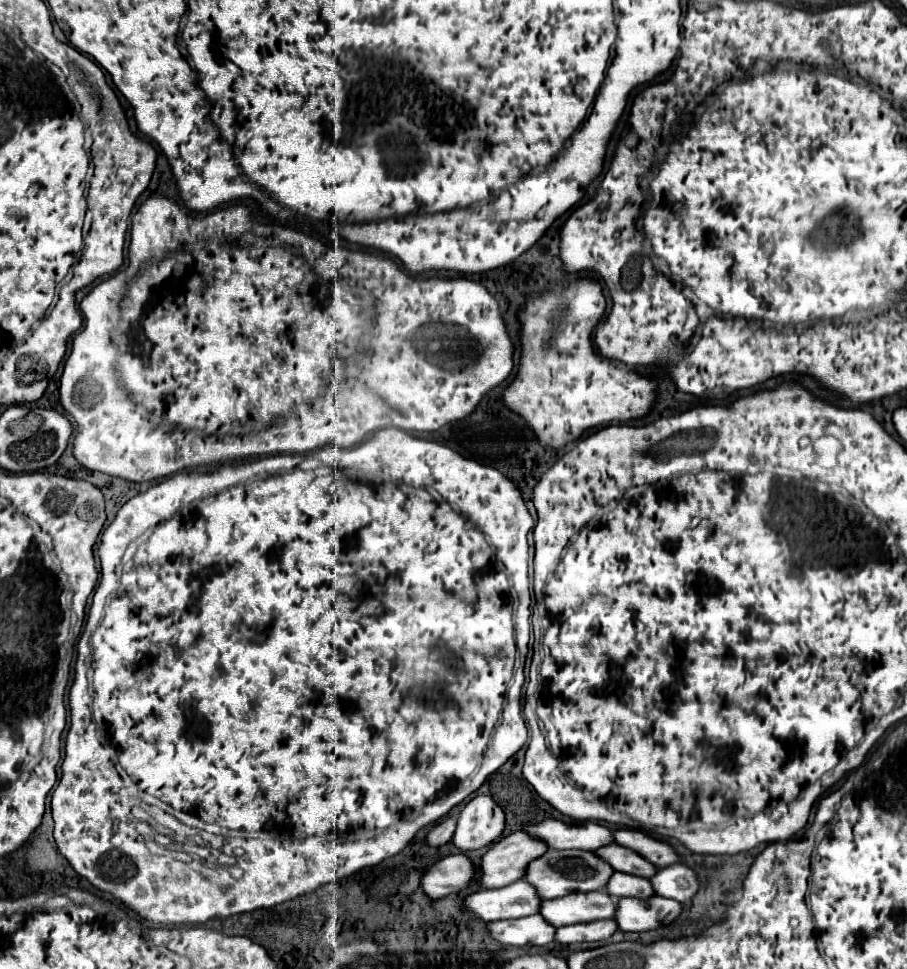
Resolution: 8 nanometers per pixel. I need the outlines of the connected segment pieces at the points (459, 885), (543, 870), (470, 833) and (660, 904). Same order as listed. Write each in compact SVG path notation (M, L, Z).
M456 854L426 866L422 870L420 886L430 898L436 900L462 890L464 886L470 884L472 876L474 876L474 866L470 858L464 854Z
M548 850L546 854L542 854L540 858L532 860L526 866L526 872L524 872L522 880L532 884L542 900L550 900L550 898L566 896L570 892L600 890L602 884L606 884L606 876L610 876L610 872L614 872L614 870L610 866L602 864L602 860L598 860L598 856L594 856L592 852L584 852L584 850Z
M474 796L456 820L452 844L460 850L478 850L490 846L504 830L504 810L492 796Z
M652 896L646 900L620 898L616 902L614 920L622 932L644 932L672 922L680 914L680 908L680 902L662 896Z

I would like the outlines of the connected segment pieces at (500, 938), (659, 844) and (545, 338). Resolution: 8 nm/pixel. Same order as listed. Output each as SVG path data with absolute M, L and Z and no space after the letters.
M538 914L516 920L496 920L486 924L490 936L500 944L512 946L544 946L554 940L554 926L546 924Z
M620 828L612 832L614 842L630 848L634 852L638 852L640 856L644 856L648 862L652 862L654 866L666 866L666 864L674 864L678 862L676 852L662 840L656 840L640 830L628 830L628 828Z
M578 280L564 292L532 296L520 312L522 362L518 376L504 392L504 402L526 418L542 446L560 448L580 438L586 428L640 418L654 402L656 382L628 370L624 364L604 360L596 352L592 328L598 324L604 308L606 300L600 284Z

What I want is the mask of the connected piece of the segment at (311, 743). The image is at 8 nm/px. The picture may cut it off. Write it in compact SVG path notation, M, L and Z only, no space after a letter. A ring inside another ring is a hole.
M384 428L384 430L378 430L378 432L376 432L376 434L372 434L372 438L368 438L368 440L366 440L366 442L364 442L364 444L360 444L360 446L356 446L356 448L352 448L352 450L342 450L342 448L334 448L334 446L332 446L332 448L328 448L328 452L326 452L326 456L322 456L322 466L321 466L321 463L320 463L320 464L319 464L319 450L318 450L318 451L316 451L316 452L314 452L314 453L310 453L310 454L307 454L307 455L301 455L301 454L283 454L283 455L288 455L288 456L278 456L278 458L276 458L276 456L268 456L268 458L260 458L260 460L258 460L258 462L252 462L252 464L250 464L250 462L246 462L246 464L242 464L242 466L224 466L224 468L222 468L222 470L218 470L218 471L217 471L217 470L215 470L215 471L213 471L213 472L210 472L210 473L199 473L199 472L195 472L195 471L193 471L193 472L192 472L192 473L190 473L190 474L186 474L186 471L184 471L184 472L182 472L182 473L178 473L178 474L175 474L175 475L173 475L173 476L170 476L170 478L166 478L166 480L162 480L162 482L160 482L160 484L156 484L156 486L152 486L152 488L150 488L150 490L148 490L148 492L144 492L144 494L138 494L138 496L134 496L134 498L132 498L132 500L128 500L128 502L126 502L126 504L124 504L124 506L122 506L122 508L120 508L120 510L118 510L118 514L116 514L116 520L114 520L114 522L112 522L112 524L110 524L110 526L108 526L108 528L106 528L106 530L104 530L104 534L102 534L102 536L100 536L100 550L98 550L98 552L100 552L100 560L102 560L102 582L100 582L100 586L98 586L98 588L96 588L96 592L94 592L94 600L92 600L92 608L90 608L90 614L88 614L88 622L86 622L86 628L84 628L84 632L82 632L82 638L80 638L80 642L78 642L78 643L77 643L77 653L78 653L78 660L76 660L76 662L75 662L75 665L74 665L74 671L75 671L75 675L74 675L74 682L73 682L73 683L72 683L72 686L71 686L71 689L70 689L70 730L68 730L68 734L66 734L66 746L64 746L64 750L66 750L66 756L64 756L64 762L62 762L62 778L60 778L60 782L58 782L58 788L56 788L56 790L54 790L54 794L52 794L52 804L50 804L50 806L52 806L52 818L54 818L54 838L56 838L56 846L58 846L58 850L60 850L60 854L62 854L62 856L64 856L64 858L66 858L66 860L68 860L68 862L70 862L70 864L72 864L72 868L74 868L74 870L76 870L76 872L78 872L78 874L80 874L80 876L84 876L84 878L88 878L88 880L90 880L90 884L94 884L94 886L96 886L96 888L98 888L98 890L104 890L104 892L110 892L110 894L112 894L112 896L114 896L114 898L118 898L118 900L122 900L122 902L124 902L124 904L126 904L126 906L130 906L130 908L134 908L134 910L136 910L136 912L138 912L138 914L140 914L140 916L142 916L142 918L146 918L146 920L150 920L150 922L156 922L156 924L202 924L202 922L206 922L206 920L210 920L210 918L226 918L226 916L234 916L234 914L242 914L242 912L252 912L252 910L256 910L256 908L270 908L270 906L276 906L276 904L282 904L282 902L286 902L286 900L294 900L294 898L298 898L298 896L302 896L302 894L308 894L308 892L314 892L314 890L316 890L316 888L320 888L320 886L324 886L324 884L328 884L328 882L336 882L336 880L342 880L342 878L346 878L346 876L350 876L350 874L354 874L354 872L358 872L358 870L362 870L362 868L366 868L366 866L374 866L374 864L378 864L378 862L382 862L382 860L384 860L384 858L390 858L390 856L394 856L394 854L398 854L398 852L400 852L400 850L404 850L404 846L406 846L406 844L408 844L408 842L410 842L410 840L412 840L412 838L414 838L414 836L416 836L416 832L418 832L418 830L420 830L420 828L422 828L422 826L428 826L428 824L432 824L432 822L436 822L436 820L438 820L438 818L442 818L442 816L446 816L446 814L448 814L448 812L450 812L450 808L454 808L454 806L458 806L458 804L462 804L462 802L464 802L464 800L466 800L466 798L468 798L468 796L470 796L470 794L472 794L472 792L476 792L476 790L478 790L478 788L480 788L480 786L482 786L482 782L484 782L484 780L486 780L486 778L488 778L488 776L490 776L490 774L492 774L492 772L496 772L496 770L498 770L498 768L500 768L500 766L502 766L502 764L504 764L504 762L506 762L506 760L508 760L508 758L510 758L510 756L514 756L514 754L516 754L516 752L518 752L518 750L520 750L520 748L522 748L522 746L524 746L524 744L526 744L526 740L528 740L528 728L526 728L526 720L524 720L524 712L522 712L522 687L523 687L523 684L524 684L524 681L525 681L525 677L524 677L524 666L525 666L525 661L526 661L526 658L527 658L527 655L528 655L528 653L529 653L529 646L528 646L528 644L529 644L529 640L530 640L530 627L531 627L531 625L530 625L530 616L531 616L531 611L530 611L530 604L531 604L531 592L530 592L530 581L529 581L529 576L528 576L528 561L529 561L529 545L528 545L528 532L530 532L530 530L532 530L532 526L534 526L534 520L532 520L532 516L530 516L530 514L528 514L528 510L526 510L526 504L524 504L524 500L522 500L522 496L520 496L520 492L518 492L518 490L516 490L516 486L514 486L514 484L512 484L512 482L510 482L510 480L506 480L506 476L502 476L502 474L500 474L500 472L498 472L498 470L496 470L496 468L488 468L488 466L484 466L484 464L478 464L478 462L474 462L474 460L468 460L468 458L464 458L464 456L460 456L460 454L458 454L458 452L454 452L454 450L450 450L450 448L448 448L448 446L442 446L442 444L436 444L436 442L428 442L428 440L422 440L422 438L416 438L416 436L410 436L410 434L408 434L408 432L404 432L404 430L398 430L398 428ZM298 588L300 588L300 590L302 590L302 592L304 592L304 594L302 594L302 596L298 596ZM454 638L458 638L458 640L460 640L460 644L464 644L464 650L466 650L466 654L460 654L460 652L454 652L454 648L452 648L452 642L454 642ZM468 652L474 652L474 654L476 654L476 658L466 658L466 656L468 656ZM138 798L140 798L140 800L142 800L142 802L144 802L144 804L148 804L148 806L154 806L154 808L158 808L158 810L162 810L162 812L164 812L164 814L168 814L168 816L172 816L172 832L156 832L156 848L152 848L152 846L150 846L150 842L148 842L148 840L144 840L144 838L142 838L142 836L140 836L140 834L138 834L138 832L136 832L136 824L138 824L138 820L136 820L136 818L134 818L134 816L132 816L132 812L130 812L130 808L132 808L132 806L134 806L134 804L140 804L140 800L138 800ZM362 828L364 828L364 834L366 834L366 836L370 836L370 838L348 838L348 836L352 836L352 834L354 834L354 832L358 832L358 830L362 830ZM237 862L238 862L238 866L240 866L240 868L242 868L242 870L244 870L244 876L242 876L242 878L238 878L238 880L234 880L234 878L232 878L232 874L230 874L230 866L234 866L234 865L236 865L236 864L237 864Z

